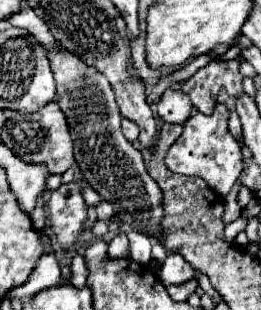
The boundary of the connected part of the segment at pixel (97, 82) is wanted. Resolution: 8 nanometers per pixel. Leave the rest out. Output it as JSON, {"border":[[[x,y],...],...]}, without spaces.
{"border":[[[62,47],[48,51],[48,59],[52,63],[56,79],[56,101],[68,119],[74,139],[74,159],[80,173],[86,177],[88,185],[100,193],[102,199],[112,203],[112,207],[118,207],[118,217],[122,223],[160,241],[160,223],[164,219],[162,191],[158,183],[148,175],[142,153],[134,149],[120,131],[122,117],[108,79]]]}

